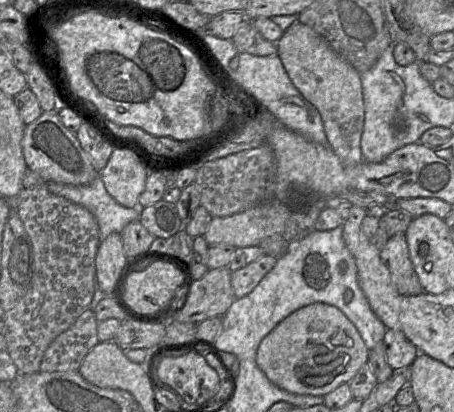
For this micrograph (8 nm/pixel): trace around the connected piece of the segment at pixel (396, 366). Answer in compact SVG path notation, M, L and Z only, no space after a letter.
M387 329L383 342L387 362L395 371L409 368L420 353L419 349L397 330Z

